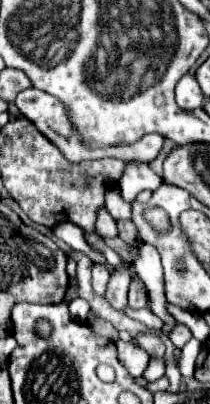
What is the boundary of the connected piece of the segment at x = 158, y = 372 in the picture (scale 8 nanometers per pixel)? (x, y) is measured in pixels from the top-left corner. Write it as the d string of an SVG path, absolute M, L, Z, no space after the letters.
M150 359L148 369L144 371L144 379L148 383L152 383L152 381L158 381L162 375L164 375L164 361L162 359Z

